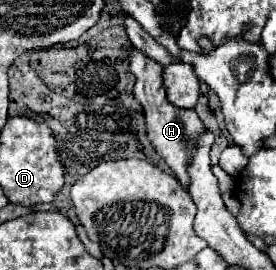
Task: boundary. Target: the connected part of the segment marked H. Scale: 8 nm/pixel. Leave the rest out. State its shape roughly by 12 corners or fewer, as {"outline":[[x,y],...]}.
{"outline":[[132,48],[128,70],[148,140],[188,186],[192,140],[204,124],[174,108],[162,64]]}

